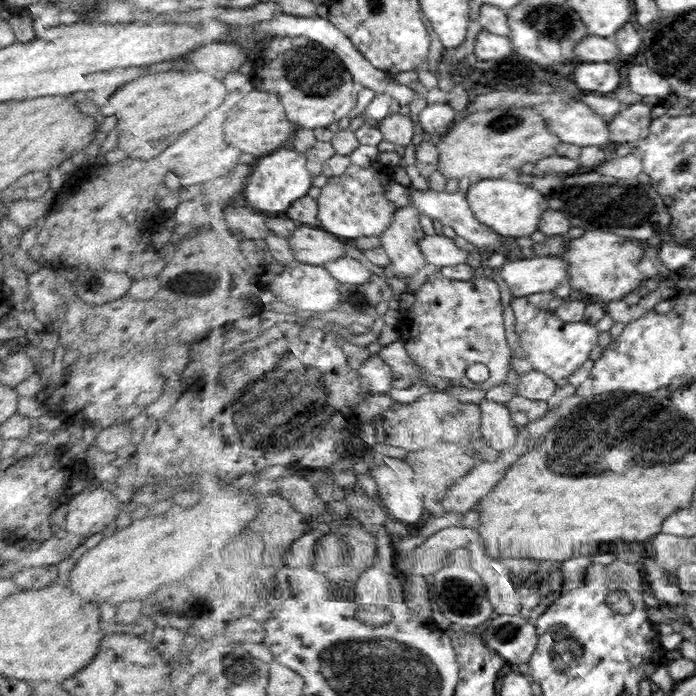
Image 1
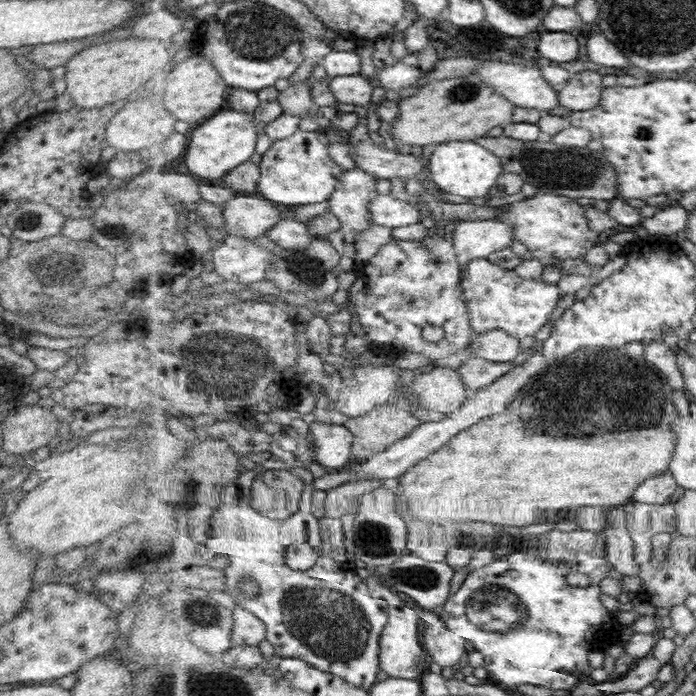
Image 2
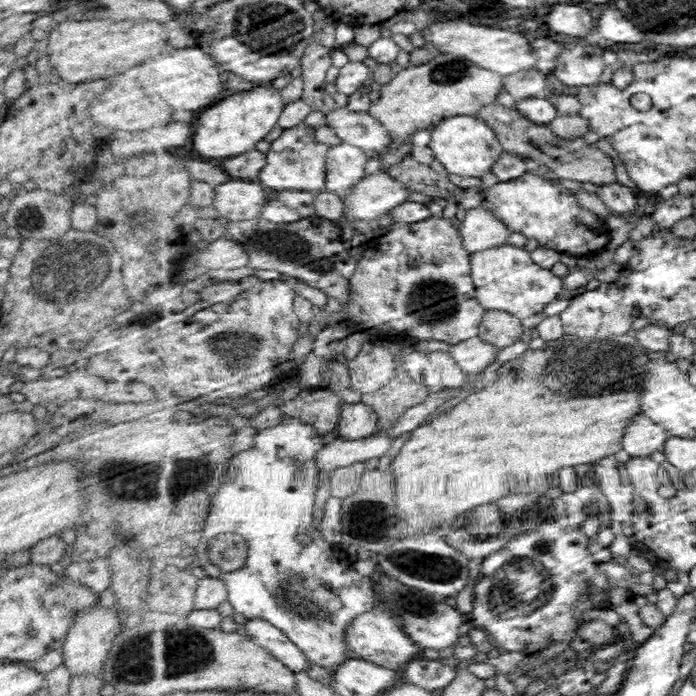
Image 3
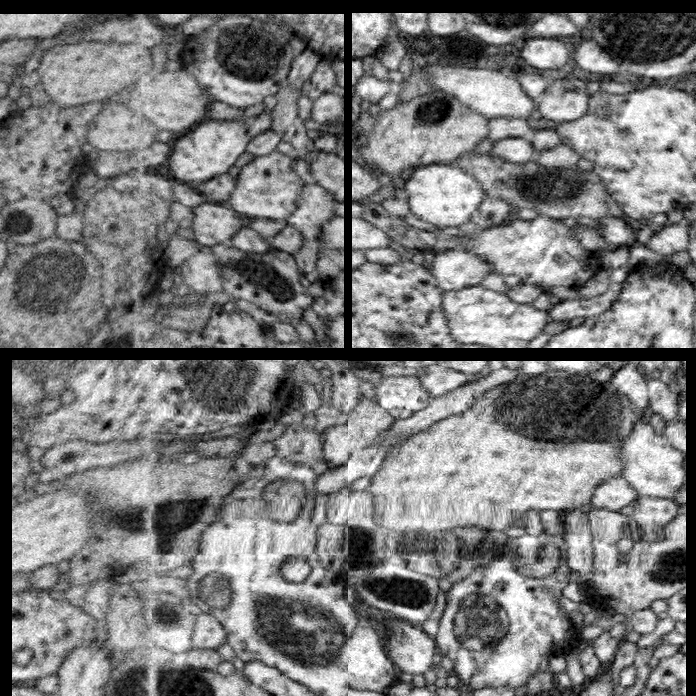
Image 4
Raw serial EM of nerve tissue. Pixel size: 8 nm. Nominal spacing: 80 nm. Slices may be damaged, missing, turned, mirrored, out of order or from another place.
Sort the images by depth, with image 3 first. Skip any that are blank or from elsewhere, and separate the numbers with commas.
3, 4, 2, 1

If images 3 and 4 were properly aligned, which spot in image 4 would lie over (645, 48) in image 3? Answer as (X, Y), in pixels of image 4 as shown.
(624, 80)

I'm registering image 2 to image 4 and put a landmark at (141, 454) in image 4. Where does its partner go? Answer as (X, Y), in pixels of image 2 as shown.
(151, 423)

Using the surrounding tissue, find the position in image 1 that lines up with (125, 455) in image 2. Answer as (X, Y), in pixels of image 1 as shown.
(178, 526)

